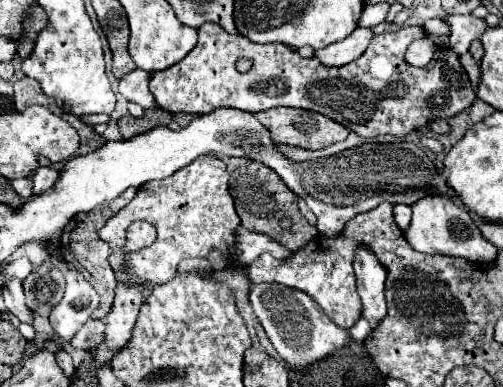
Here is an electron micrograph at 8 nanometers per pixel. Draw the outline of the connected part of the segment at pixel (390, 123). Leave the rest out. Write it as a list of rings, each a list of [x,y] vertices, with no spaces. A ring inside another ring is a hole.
[[[205,22],[199,28],[199,42],[197,46],[183,58],[177,66],[167,68],[165,72],[151,76],[151,94],[159,108],[171,112],[171,114],[211,114],[219,108],[237,108],[245,112],[263,112],[277,106],[289,106],[289,108],[303,108],[313,110],[323,116],[329,116],[331,120],[343,124],[345,128],[353,130],[359,136],[379,136],[379,134],[393,134],[393,136],[407,136],[411,132],[425,132],[429,120],[445,120],[451,118],[465,108],[473,104],[475,90],[469,82],[469,76],[465,74],[457,54],[451,48],[439,50],[433,62],[429,62],[423,68],[409,66],[405,62],[405,48],[415,40],[425,36],[425,30],[421,26],[409,26],[393,32],[377,34],[367,52],[357,58],[355,62],[349,62],[339,68],[325,66],[317,62],[317,58],[301,58],[295,48],[289,48],[285,44],[255,44],[245,36],[233,36],[227,34],[219,24]],[[237,58],[251,58],[253,68],[245,74],[237,72],[235,62]]]

